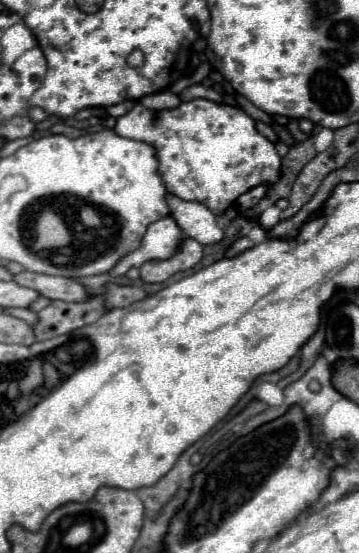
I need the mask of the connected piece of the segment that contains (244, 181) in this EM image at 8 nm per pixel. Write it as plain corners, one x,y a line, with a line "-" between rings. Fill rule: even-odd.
193,99
171,111
153,113
141,103
135,103
127,115
117,117
115,121
115,133
143,141
157,151
159,175
169,193
185,201
199,201
215,215
223,215
229,205
253,185
271,185
279,179
281,157
277,155
275,145
267,141
255,129
255,121
237,107

